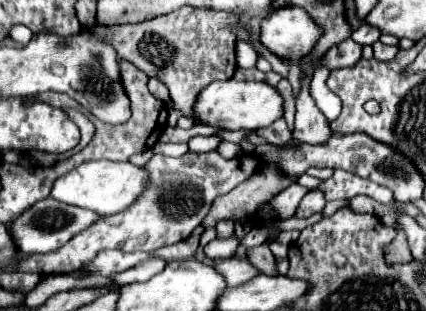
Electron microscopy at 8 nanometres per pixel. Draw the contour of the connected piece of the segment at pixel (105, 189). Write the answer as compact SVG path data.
M86 161L78 167L74 167L70 173L58 177L52 185L50 197L66 203L76 205L82 209L90 209L98 215L112 215L114 211L126 209L144 189L144 183L148 181L148 175L142 167L136 167L132 163L114 163L114 161Z

